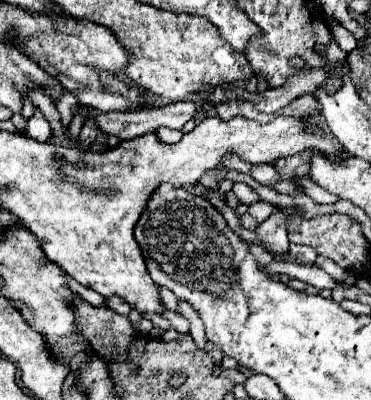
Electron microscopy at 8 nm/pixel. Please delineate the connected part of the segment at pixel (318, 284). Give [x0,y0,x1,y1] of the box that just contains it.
[266,261,336,289]

